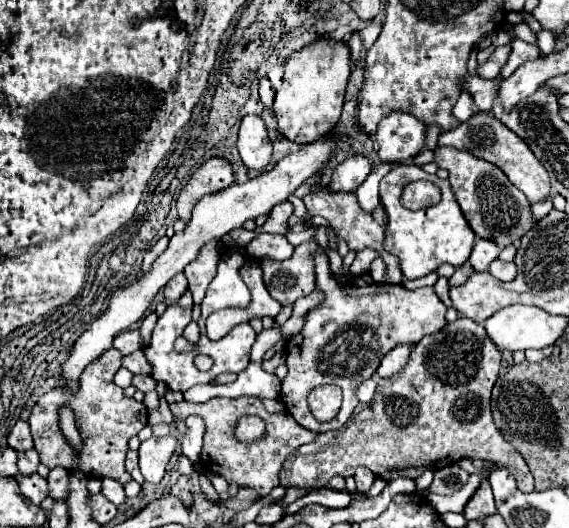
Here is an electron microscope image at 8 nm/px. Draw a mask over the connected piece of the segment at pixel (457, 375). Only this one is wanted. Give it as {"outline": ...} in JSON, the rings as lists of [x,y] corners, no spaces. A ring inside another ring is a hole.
{"outline":[[[457,318],[441,332],[435,332],[433,336],[423,336],[419,344],[413,344],[405,368],[397,376],[391,376],[387,380],[379,378],[373,400],[361,406],[361,410],[355,412],[343,428],[323,432],[313,442],[299,446],[295,452],[291,452],[291,456],[287,456],[279,472],[279,484],[283,488],[323,488],[337,474],[343,478],[353,476],[357,466],[365,466],[375,476],[389,482],[399,476],[417,478],[427,468],[437,470],[463,458],[479,458],[497,462],[497,466],[507,468],[515,476],[517,488],[521,492],[533,492],[533,476],[523,456],[515,452],[509,442],[503,440],[491,418],[491,388],[497,382],[499,366],[501,350],[495,348],[485,328],[469,318]]]}

